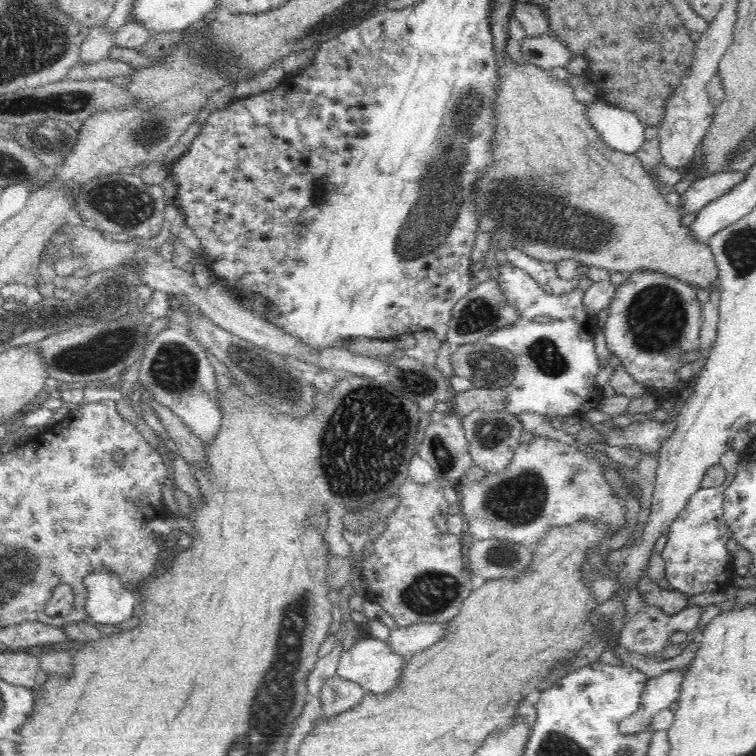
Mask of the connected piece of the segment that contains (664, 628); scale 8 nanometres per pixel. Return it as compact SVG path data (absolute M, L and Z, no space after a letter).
M642 597L639 600L634 599L626 614L625 626L621 630L617 642L619 642L621 648L627 648L627 650L637 652L642 656L661 658L662 651L669 644L668 638L670 638L670 634L674 634L678 630L686 633L694 630L698 626L700 618L702 618L704 607L699 605L688 606L681 612L678 612L678 614L669 616L660 610L660 608L646 603Z

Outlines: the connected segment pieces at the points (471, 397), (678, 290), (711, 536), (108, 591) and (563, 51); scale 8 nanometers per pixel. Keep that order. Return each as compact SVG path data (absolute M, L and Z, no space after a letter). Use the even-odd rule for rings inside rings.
M504 386L502 388L472 387L463 392L457 392L453 396L449 412L464 418L474 410L482 410L489 413L505 410L506 403L507 389Z
M634 271L617 285L609 306L605 340L610 353L616 355L632 378L647 386L649 394L656 395L658 401L669 398L676 401L676 390L685 383L680 377L676 381L677 370L687 363L681 358L686 353L700 352L700 348L694 350L692 345L699 339L702 328L696 291L684 281L662 272Z
M733 449L724 452L720 458L724 467L725 478L720 486L704 487L691 495L688 504L670 525L667 543L661 557L666 563L666 579L670 589L688 596L703 594L707 591L724 592L732 583L733 567L731 565L731 530L723 515L724 491L736 476L739 468L739 454Z
M112 570L90 572L83 581L88 598L85 609L90 622L97 624L122 624L132 618L134 596Z
M552 32L536 37L527 36L522 40L521 52L523 62L534 64L546 71L566 67L573 56L566 43Z

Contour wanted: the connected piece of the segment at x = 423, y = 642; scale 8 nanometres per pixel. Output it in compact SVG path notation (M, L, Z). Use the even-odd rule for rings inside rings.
M448 622L419 623L408 628L397 627L390 630L390 635L385 642L392 652L409 658L444 638L446 629L448 629Z

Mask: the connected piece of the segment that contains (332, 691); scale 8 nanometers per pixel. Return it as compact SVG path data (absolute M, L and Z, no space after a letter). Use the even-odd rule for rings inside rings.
M328 678L322 688L320 699L322 704L321 716L331 717L350 710L364 698L366 692L358 684L348 682L346 688L334 688L334 679ZM354 688L354 690L350 690Z

